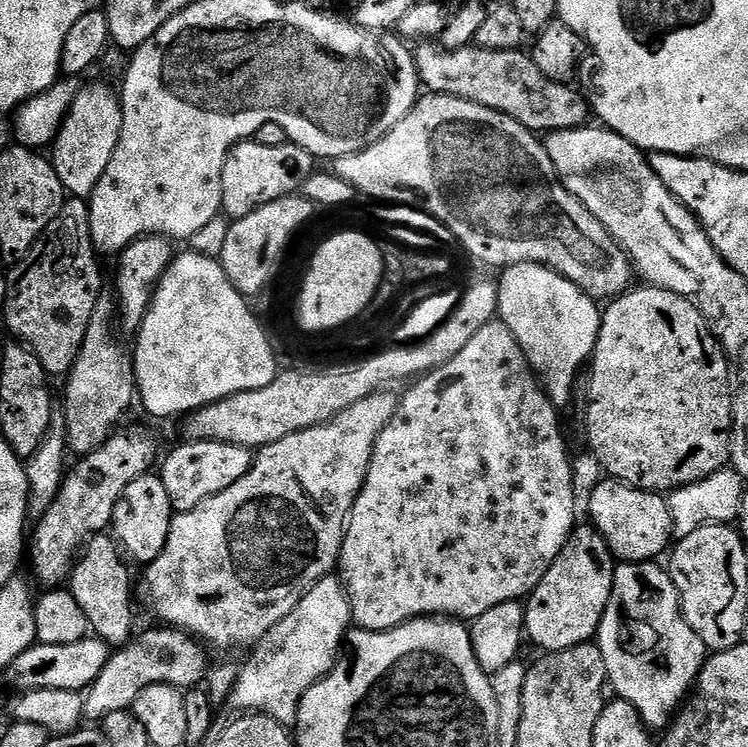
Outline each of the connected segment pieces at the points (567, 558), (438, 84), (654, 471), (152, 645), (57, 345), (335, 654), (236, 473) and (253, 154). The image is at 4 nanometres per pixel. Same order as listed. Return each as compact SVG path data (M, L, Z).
M591 526L577 527L566 542L562 554L558 554L550 570L546 570L546 578L542 578L542 582L538 582L531 596L527 597L524 604L524 630L527 639L531 643L533 640L541 648L539 651L544 654L570 650L579 644L595 641L600 630L602 614L606 614L606 606L610 602L616 565L617 561L600 532Z
M424 42L417 48L420 49L414 52L416 72L429 93L478 102L478 106L506 114L537 134L582 128L589 123L587 99L579 96L575 87L546 78L527 51L486 50L475 46L442 50L436 42Z
M636 286L623 296L615 297L603 309L591 368L588 444L611 479L621 480L632 488L667 494L673 488L702 482L702 478L710 478L710 474L729 463L732 382L728 359L707 320L691 300L651 286Z
M171 626L148 628L109 655L102 674L83 693L84 714L89 721L103 722L110 714L127 712L146 686L165 684L181 690L203 685L210 667L209 649L195 636Z
M84 198L65 199L62 210L50 226L46 226L43 234L36 239L34 246L18 264L11 265L8 272L8 293L2 305L4 320L13 332L15 339L31 350L42 362L49 377L67 377L72 371L74 362L80 353L82 342L86 338L86 330L90 326L90 318L94 314L96 304L102 299L100 287L104 280L100 277L96 245L92 243L90 234L90 218L88 217L88 200Z
M332 574L323 576L301 598L298 606L247 653L248 661L239 665L230 704L240 714L263 714L282 725L295 725L306 690L334 667L342 652L340 643L345 643L351 624L348 596L339 579Z
M194 440L183 443L169 456L167 453L158 468L158 475L162 486L166 486L166 494L172 503L173 513L194 510L194 506L206 502L206 498L214 498L214 494L230 490L230 486L234 486L234 482L238 482L238 478L242 478L242 474L250 470L254 459L249 449L237 444L217 440Z
M255 138L243 140L235 144L226 158L226 166L222 166L222 212L229 221L246 218L246 214L254 214L262 206L270 202L278 202L278 198L297 195L304 183L314 171L314 158L297 144L287 143L282 146L262 146Z

